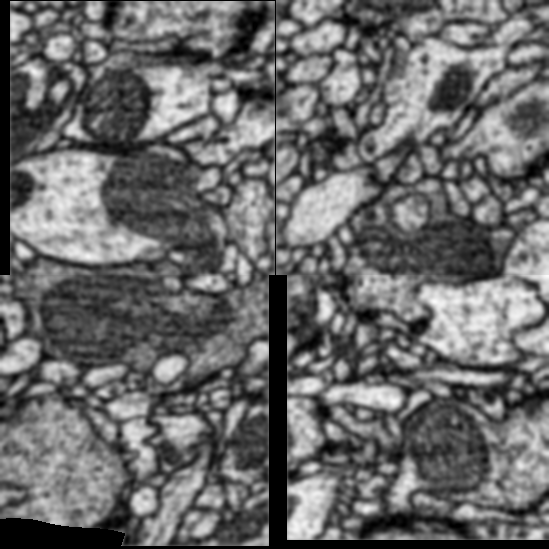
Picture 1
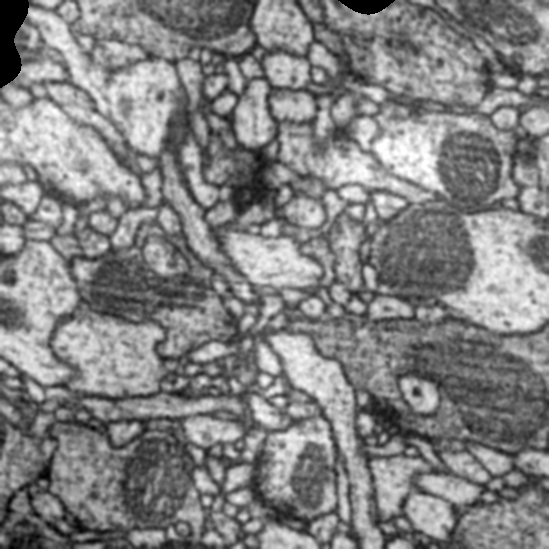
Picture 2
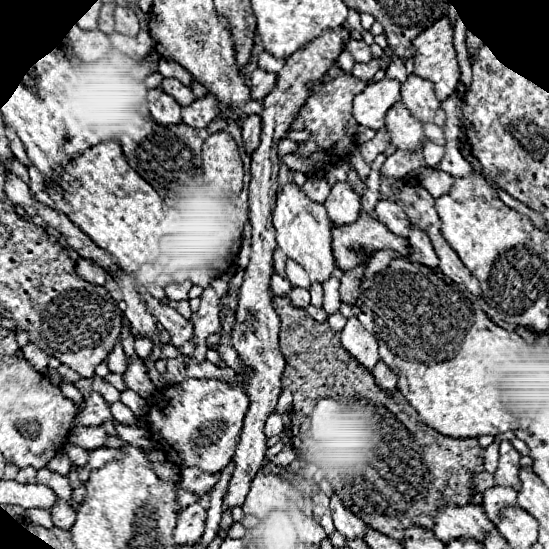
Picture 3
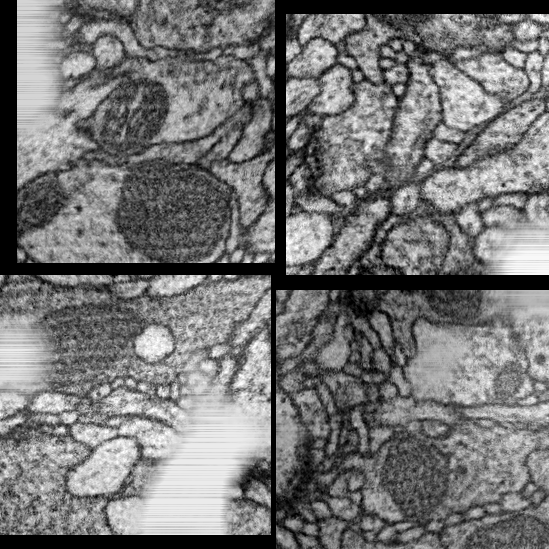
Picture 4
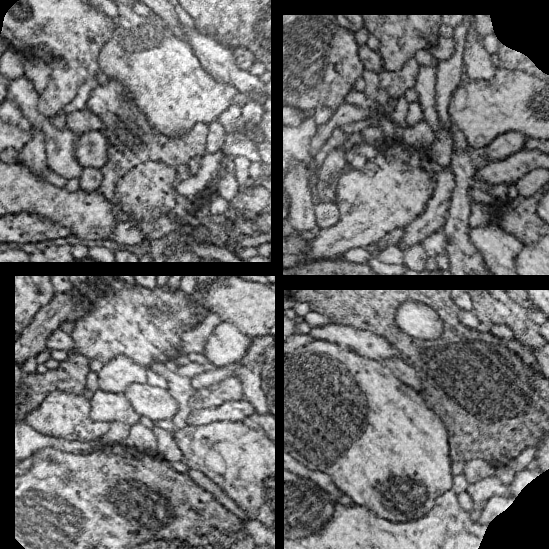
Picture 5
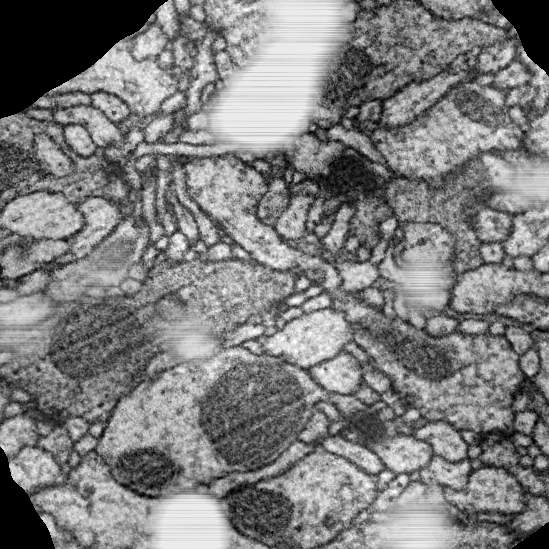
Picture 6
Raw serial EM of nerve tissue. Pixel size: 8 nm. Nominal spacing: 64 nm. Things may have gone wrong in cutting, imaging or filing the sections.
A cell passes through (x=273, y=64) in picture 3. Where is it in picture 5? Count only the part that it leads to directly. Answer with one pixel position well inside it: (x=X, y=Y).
(x=63, y=282)

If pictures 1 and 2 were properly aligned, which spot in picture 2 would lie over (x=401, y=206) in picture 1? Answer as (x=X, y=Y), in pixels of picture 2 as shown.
(x=169, y=249)

